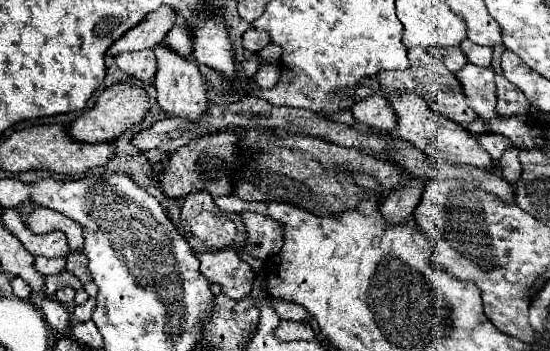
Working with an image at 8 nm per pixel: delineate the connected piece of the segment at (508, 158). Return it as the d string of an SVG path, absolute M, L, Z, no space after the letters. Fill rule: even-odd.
M509 147L505 153L503 153L503 157L501 157L501 161L499 161L499 171L501 171L501 175L509 181L509 183L515 183L517 181L517 177L521 177L521 165L519 165L519 155L517 155L517 149L513 147Z

